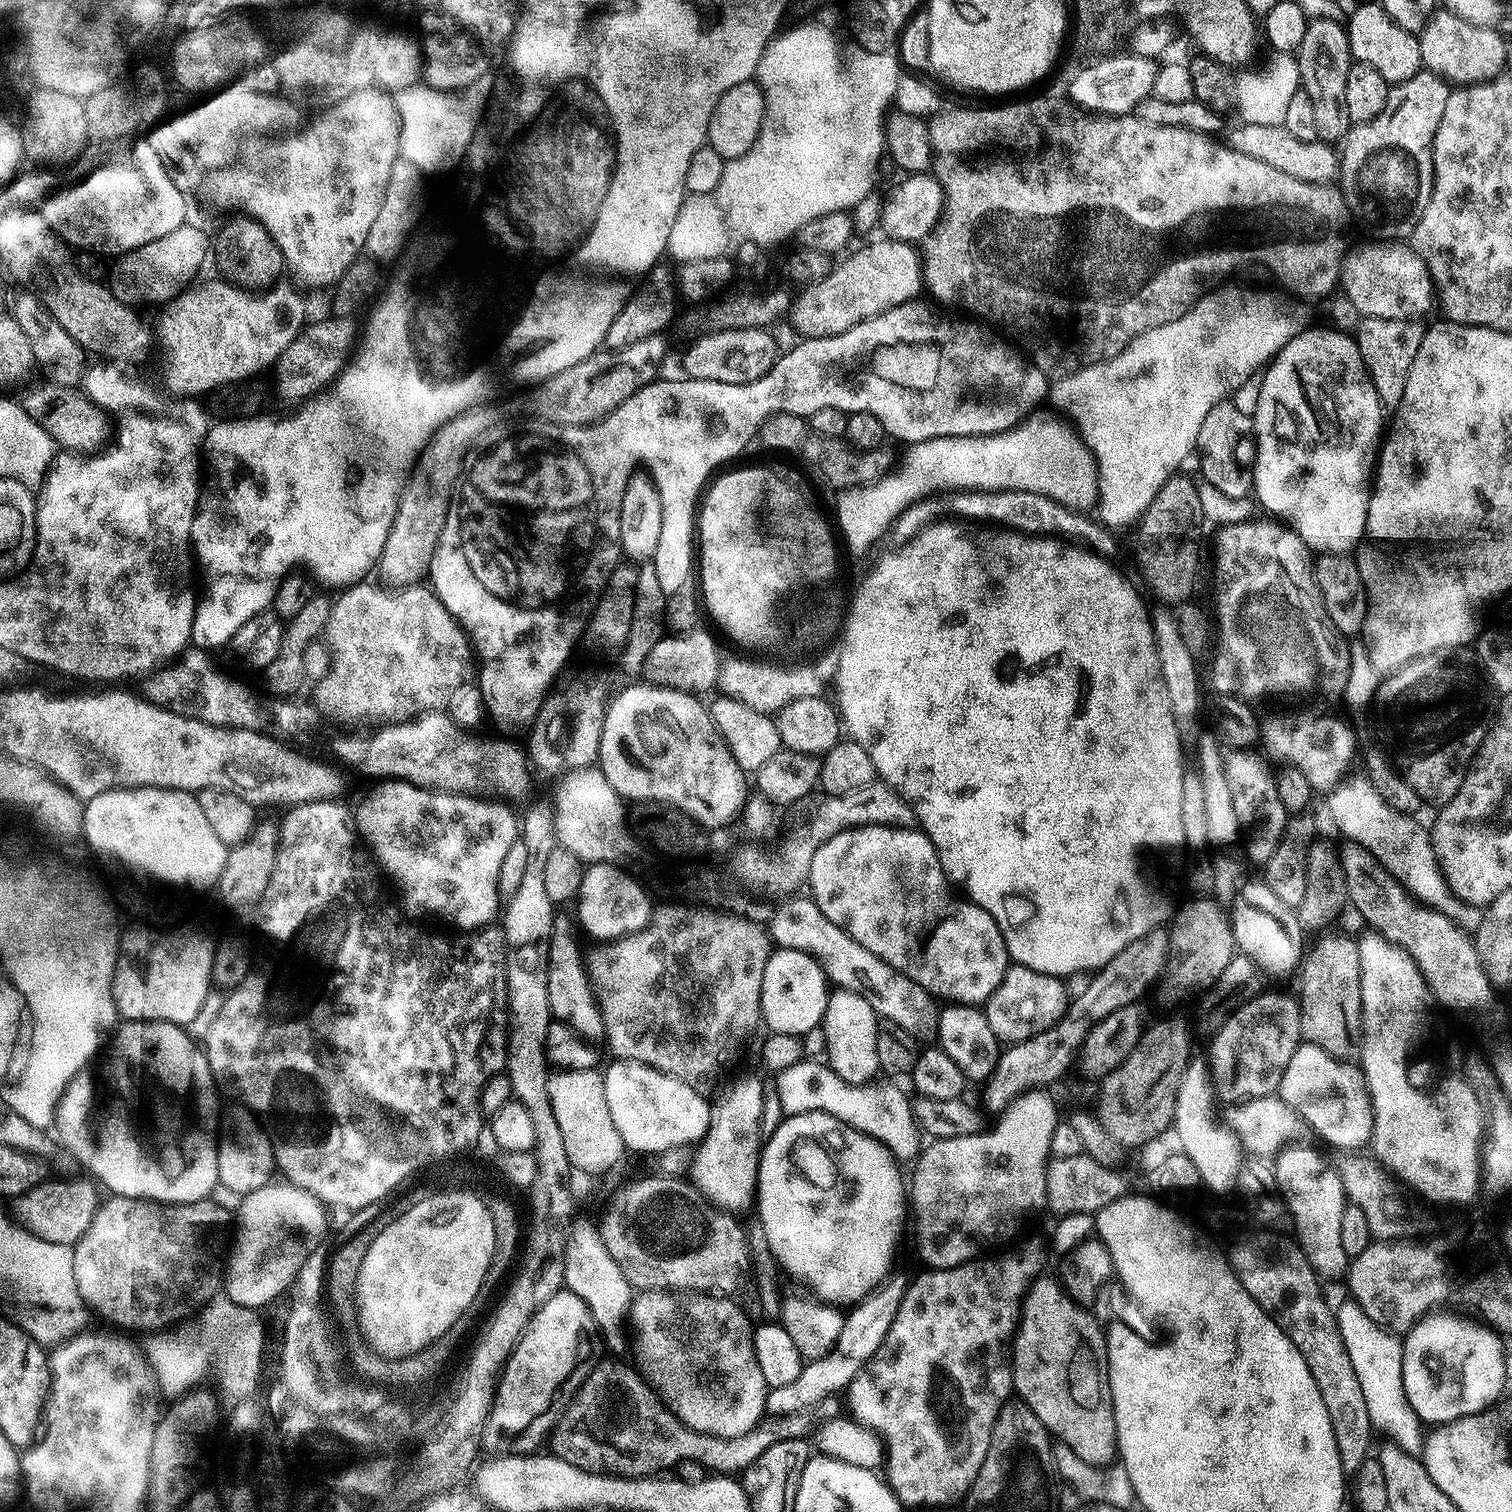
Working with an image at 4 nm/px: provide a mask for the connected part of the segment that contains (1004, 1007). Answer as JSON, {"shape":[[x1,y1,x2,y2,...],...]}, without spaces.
{"shape":[[1009,963,1006,974,982,1008,997,1040,1008,1046,1021,1044,1058,1023,1070,1003,1070,992,1064,989,1064,984,1061,977,1047,976,1021,964]]}

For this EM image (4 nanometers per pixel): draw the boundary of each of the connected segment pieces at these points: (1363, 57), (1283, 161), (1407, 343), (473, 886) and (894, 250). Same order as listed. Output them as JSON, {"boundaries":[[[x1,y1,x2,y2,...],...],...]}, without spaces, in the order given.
{"boundaries":[[[1372,2,1354,9,1352,17,1346,20,1346,31,1348,49,1352,51,1353,61,1374,66,1374,70,1378,70,1378,74,1382,74,1382,78,1389,85,1400,84,1415,72,1421,71,1419,39,1394,23,1379,3]],[[1244,124,1233,134,1231,147,1252,160,1264,162,1266,166,1272,166,1274,170,1290,174,1290,178,1298,178,1298,182,1307,184,1331,185,1340,171,1340,158,1331,143,1307,144,1292,137,1283,126]],[[1363,317,1360,325,1356,328,1354,339,1360,357,1364,359,1364,369,1368,372,1368,379,1380,399,1380,407,1384,410,1395,410,1402,402,1402,390,1406,388,1406,378,1410,372,1410,366,1414,362,1414,354,1418,354,1418,346,1422,346,1422,338,1426,331,1425,325,1412,320,1390,320,1388,318]],[[389,780,380,782,376,789,365,798,360,804,360,809,355,809,354,823,356,831,360,833,363,843,370,849,377,865,385,873,388,872,396,879,396,884,400,887,400,892,404,895,403,903,409,904,412,908,425,908,428,912,433,912,436,916,441,916,444,920,449,920,452,924,457,924,460,930,475,930,491,925,492,920,497,919,499,897,496,895,496,882,498,880,498,866,502,866,502,858,506,858,506,850,518,839,518,816,508,808,499,808,492,800,479,800,476,794,460,794,455,797,452,808,448,808,449,793,433,790,430,788,418,788,414,784,409,784,402,780]],[[883,238,876,240,873,244,868,244,865,248,860,248,857,252,852,252,844,261,837,263,831,272,828,272,824,278,817,284,809,284,803,289,804,292,798,296,790,309,790,321,801,333,801,337,810,339,826,338,834,334,842,334,858,322,866,322,878,314,888,312,891,308,897,308,903,304,913,303,916,296,925,287,924,269,922,267,922,256,919,251,916,252,911,243,903,240,894,240]]]}

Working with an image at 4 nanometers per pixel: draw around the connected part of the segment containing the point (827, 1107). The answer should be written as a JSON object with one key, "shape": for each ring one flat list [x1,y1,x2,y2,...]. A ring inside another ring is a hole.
{"shape":[[803,1059,792,1067,792,1108,797,1112,825,1112,838,1118,843,1124,857,1128,865,1135,881,1144,893,1160,897,1162,915,1161,922,1151,922,1133,916,1126,912,1117,911,1105,904,1100,904,1096,895,1088,895,1083,869,1082,863,1084,846,1084,842,1082,828,1067,827,1063,820,1060]]}

